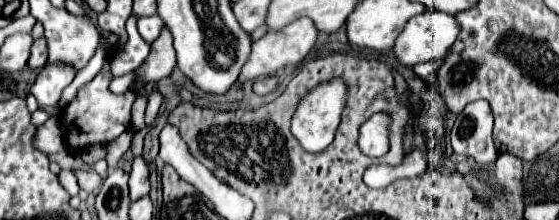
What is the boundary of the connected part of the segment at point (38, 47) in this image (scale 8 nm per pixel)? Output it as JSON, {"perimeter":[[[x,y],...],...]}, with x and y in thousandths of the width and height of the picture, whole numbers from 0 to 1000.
{"perimeter":[[[72,168],[61,186],[61,214],[57,214],[57,250],[54,250],[54,277],[50,295],[54,305],[79,305],[79,286],[86,277],[86,223],[82,223],[82,177]]]}

